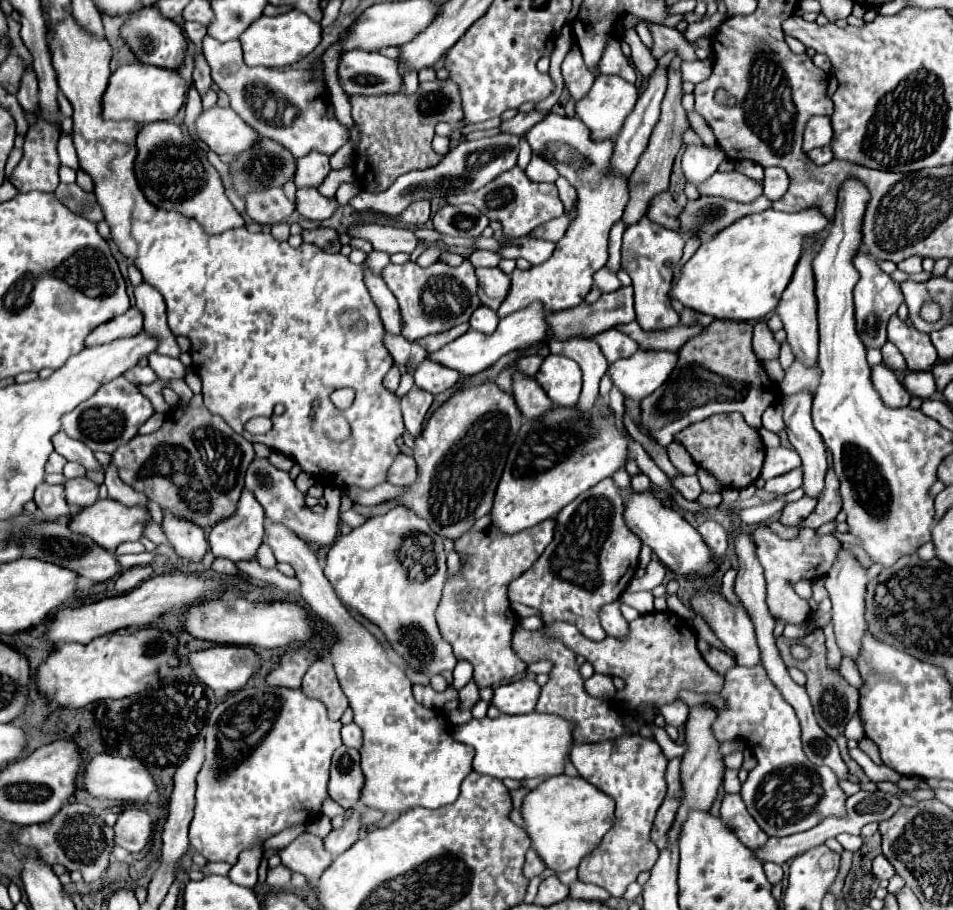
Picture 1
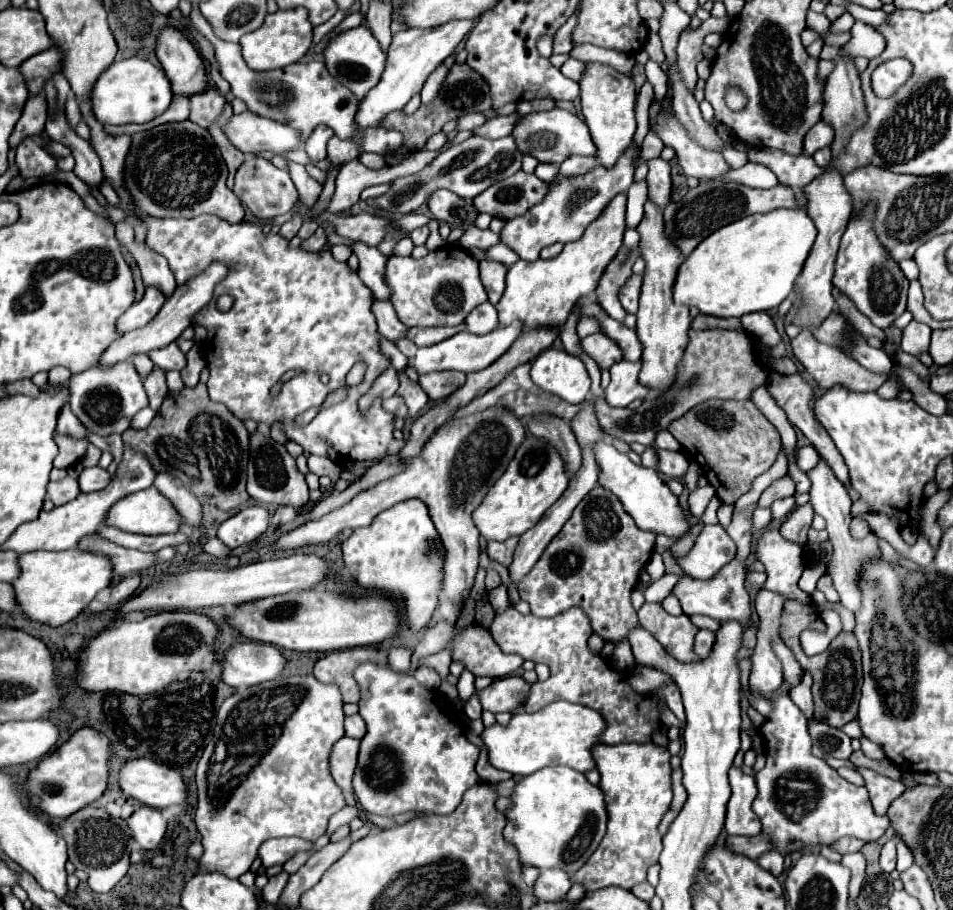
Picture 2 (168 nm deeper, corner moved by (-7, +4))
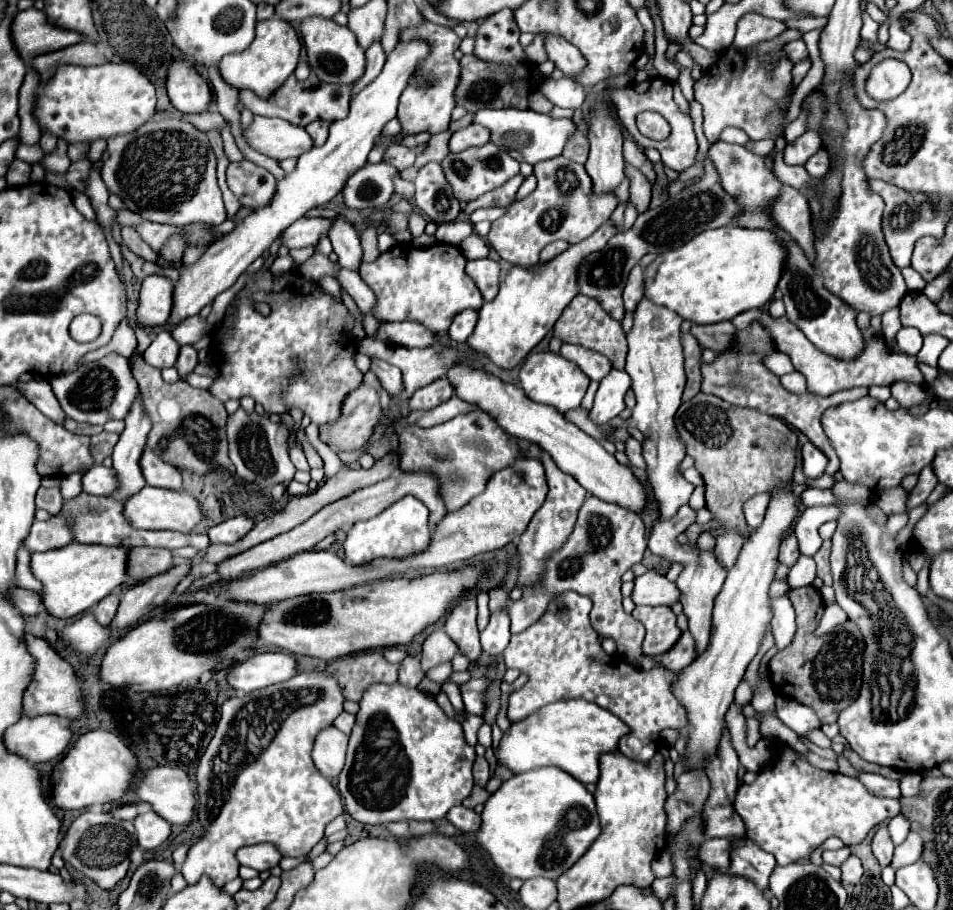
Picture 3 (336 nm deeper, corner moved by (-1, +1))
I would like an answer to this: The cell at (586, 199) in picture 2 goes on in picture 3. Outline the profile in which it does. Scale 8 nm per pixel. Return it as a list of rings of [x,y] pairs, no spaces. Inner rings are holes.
[[[555,157],[551,161],[541,161],[535,165],[537,189],[525,199],[513,203],[509,211],[493,221],[487,235],[489,245],[501,255],[501,259],[511,265],[531,267],[539,263],[539,251],[557,239],[579,243],[589,237],[597,227],[601,227],[615,207],[619,205],[615,193],[597,195],[591,189],[591,177],[583,165],[577,165],[565,157]]]

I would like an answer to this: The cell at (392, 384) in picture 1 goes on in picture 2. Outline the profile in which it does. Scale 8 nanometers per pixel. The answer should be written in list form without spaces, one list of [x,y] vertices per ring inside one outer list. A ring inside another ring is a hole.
[[[389,366],[387,370],[383,370],[373,386],[369,388],[369,392],[365,396],[359,398],[359,406],[361,406],[361,412],[367,412],[371,408],[371,402],[375,398],[389,398],[397,392],[397,386],[399,386],[399,378],[397,378],[397,370],[393,366]]]

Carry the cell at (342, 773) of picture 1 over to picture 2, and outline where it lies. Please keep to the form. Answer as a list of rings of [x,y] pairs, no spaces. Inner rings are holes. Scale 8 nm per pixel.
[[[343,736],[333,744],[331,756],[329,756],[331,776],[337,782],[337,786],[341,786],[341,790],[345,792],[349,806],[355,806],[351,778],[353,778],[353,770],[357,766],[357,750],[359,750],[359,740]]]

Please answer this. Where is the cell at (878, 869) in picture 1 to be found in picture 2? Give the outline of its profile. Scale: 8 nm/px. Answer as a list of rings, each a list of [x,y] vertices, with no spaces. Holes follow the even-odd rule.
[[[887,840],[885,846],[881,848],[881,868],[885,872],[893,872],[895,870],[895,840]]]

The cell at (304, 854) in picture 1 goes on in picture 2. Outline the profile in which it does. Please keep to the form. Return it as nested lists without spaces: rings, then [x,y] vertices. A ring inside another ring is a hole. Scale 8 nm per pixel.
[[[269,838],[259,848],[259,860],[265,868],[275,864],[285,864],[291,856],[301,850],[309,850],[313,844],[301,838]]]

